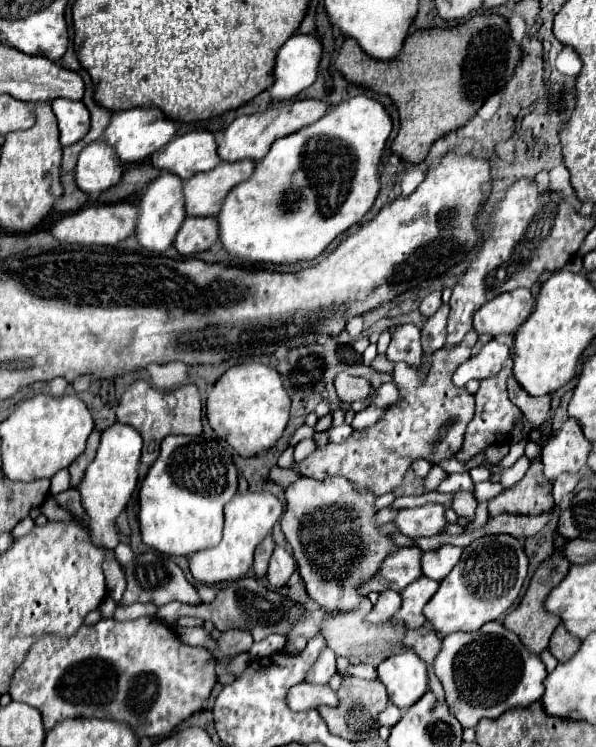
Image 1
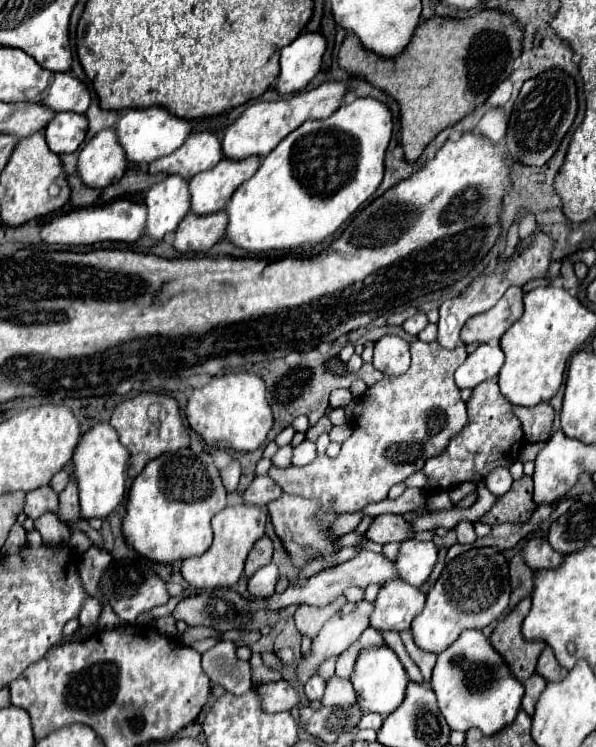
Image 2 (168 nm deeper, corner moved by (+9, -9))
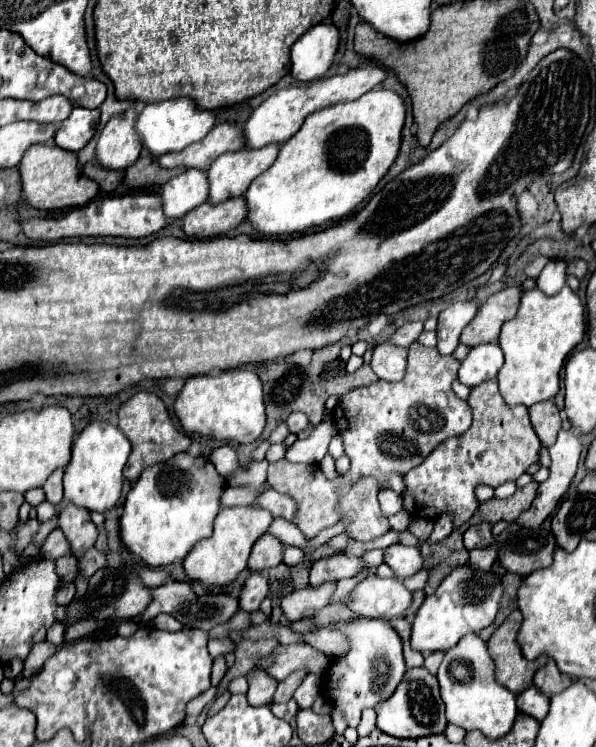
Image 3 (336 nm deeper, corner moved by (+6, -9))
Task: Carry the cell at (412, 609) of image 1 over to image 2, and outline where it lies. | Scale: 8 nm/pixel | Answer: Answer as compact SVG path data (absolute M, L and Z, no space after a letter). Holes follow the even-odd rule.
M391 580L385 586L381 586L373 604L373 628L405 632L411 628L411 620L423 612L425 594L403 580Z

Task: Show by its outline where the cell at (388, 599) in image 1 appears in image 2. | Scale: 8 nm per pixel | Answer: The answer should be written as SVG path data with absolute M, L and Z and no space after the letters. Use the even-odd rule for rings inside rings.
M357 602L345 604L319 632L313 640L309 656L303 656L301 664L297 666L299 682L307 682L309 676L315 674L315 668L333 654L345 652L353 642L359 640L363 630L369 628L369 614L373 612L371 602Z

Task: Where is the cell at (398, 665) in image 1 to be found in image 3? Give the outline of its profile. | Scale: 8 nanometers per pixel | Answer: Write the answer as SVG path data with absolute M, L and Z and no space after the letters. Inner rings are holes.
M356 618L346 622L330 622L328 628L340 630L344 638L350 640L350 650L346 656L330 662L322 680L322 694L326 694L326 698L342 712L346 724L356 728L362 710L374 708L378 702L386 700L400 684L406 672L402 640L386 618Z

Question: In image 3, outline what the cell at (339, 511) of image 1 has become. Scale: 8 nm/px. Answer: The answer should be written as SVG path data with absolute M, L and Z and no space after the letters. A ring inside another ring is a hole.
M266 486L266 492L262 492L254 506L260 506L260 508L266 508L272 512L272 516L282 516L286 520L292 520L294 518L294 512L296 512L296 504L292 498L288 498L286 494L280 494L276 492L274 488Z

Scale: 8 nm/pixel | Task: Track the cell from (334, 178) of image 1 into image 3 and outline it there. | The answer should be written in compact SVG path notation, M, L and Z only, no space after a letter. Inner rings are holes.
M382 86L372 88L364 96L352 102L338 102L310 114L298 134L280 146L276 162L260 174L248 188L248 220L250 224L266 236L296 234L308 228L320 228L328 222L336 222L350 214L382 180L388 168L394 164L400 152L402 128L406 120L406 104L400 94L386 90Z

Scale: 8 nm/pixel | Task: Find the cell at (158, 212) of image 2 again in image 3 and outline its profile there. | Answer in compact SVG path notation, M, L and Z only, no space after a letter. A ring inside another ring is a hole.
M188 168L162 186L164 214L168 218L182 218L196 206L208 200L208 176L204 170Z

